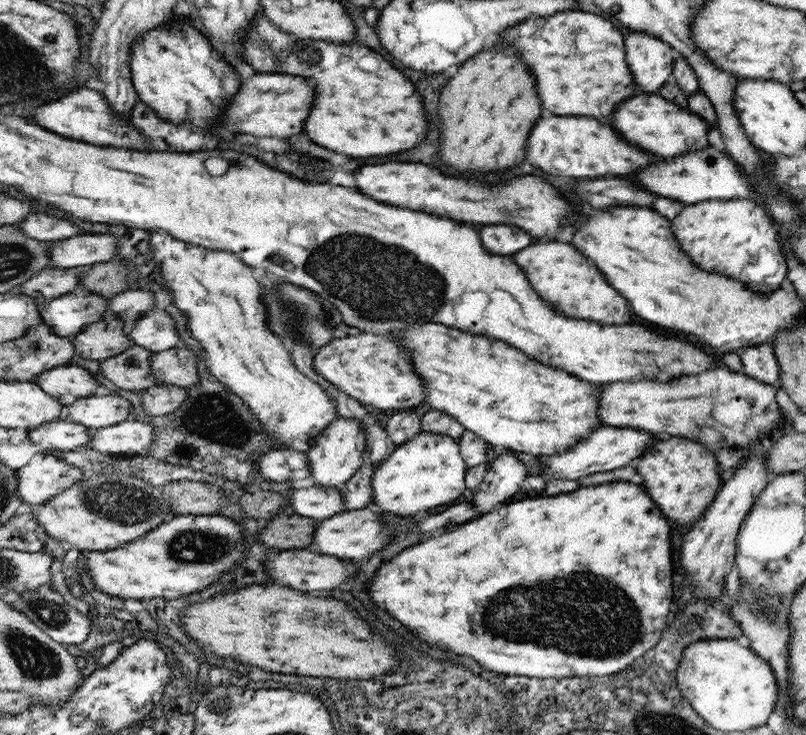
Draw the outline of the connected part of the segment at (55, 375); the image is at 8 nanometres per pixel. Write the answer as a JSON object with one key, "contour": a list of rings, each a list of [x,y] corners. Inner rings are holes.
{"contour":[[[68,364],[44,372],[37,378],[38,384],[52,394],[64,396],[79,396],[81,399],[90,397],[98,388],[98,380],[79,365]]]}

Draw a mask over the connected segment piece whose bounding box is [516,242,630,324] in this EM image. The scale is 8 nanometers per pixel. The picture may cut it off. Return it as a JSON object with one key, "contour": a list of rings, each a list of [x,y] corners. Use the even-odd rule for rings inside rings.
{"contour":[[[542,242],[532,244],[526,252],[518,252],[518,264],[530,272],[530,280],[534,280],[534,288],[558,308],[564,316],[574,316],[580,320],[596,320],[604,324],[626,324],[630,320],[630,306],[626,298],[622,298],[612,286],[606,284],[604,274],[588,262],[582,252],[576,252],[572,244],[560,242]]]}

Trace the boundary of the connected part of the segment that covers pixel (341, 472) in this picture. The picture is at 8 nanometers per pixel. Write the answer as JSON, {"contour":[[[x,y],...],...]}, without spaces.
{"contour":[[[338,417],[324,432],[320,433],[309,443],[307,452],[311,475],[318,480],[324,488],[341,489],[347,480],[353,478],[361,464],[364,462],[364,454],[368,449],[367,428],[362,424],[362,418],[348,420]]]}

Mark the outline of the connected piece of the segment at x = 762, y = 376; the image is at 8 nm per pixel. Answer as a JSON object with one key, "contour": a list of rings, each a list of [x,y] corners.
{"contour":[[[762,344],[758,348],[748,348],[740,352],[742,368],[739,373],[766,384],[776,382],[781,375],[780,364],[774,356],[772,345]]]}

